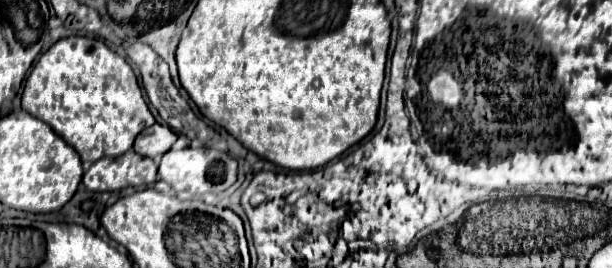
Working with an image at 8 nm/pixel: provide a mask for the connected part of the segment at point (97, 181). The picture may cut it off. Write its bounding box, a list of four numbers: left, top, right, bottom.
[83,150,157,192]

